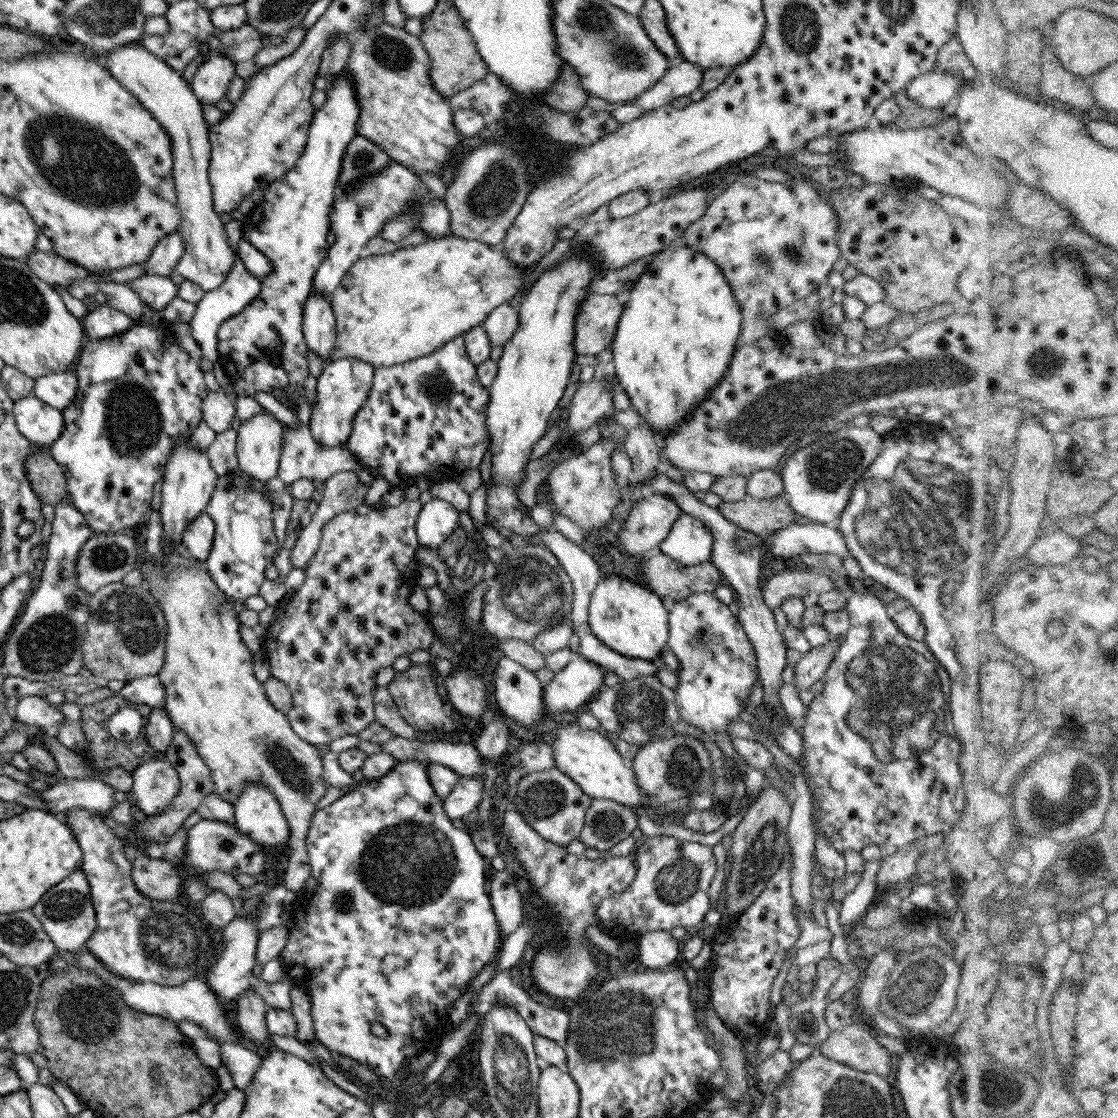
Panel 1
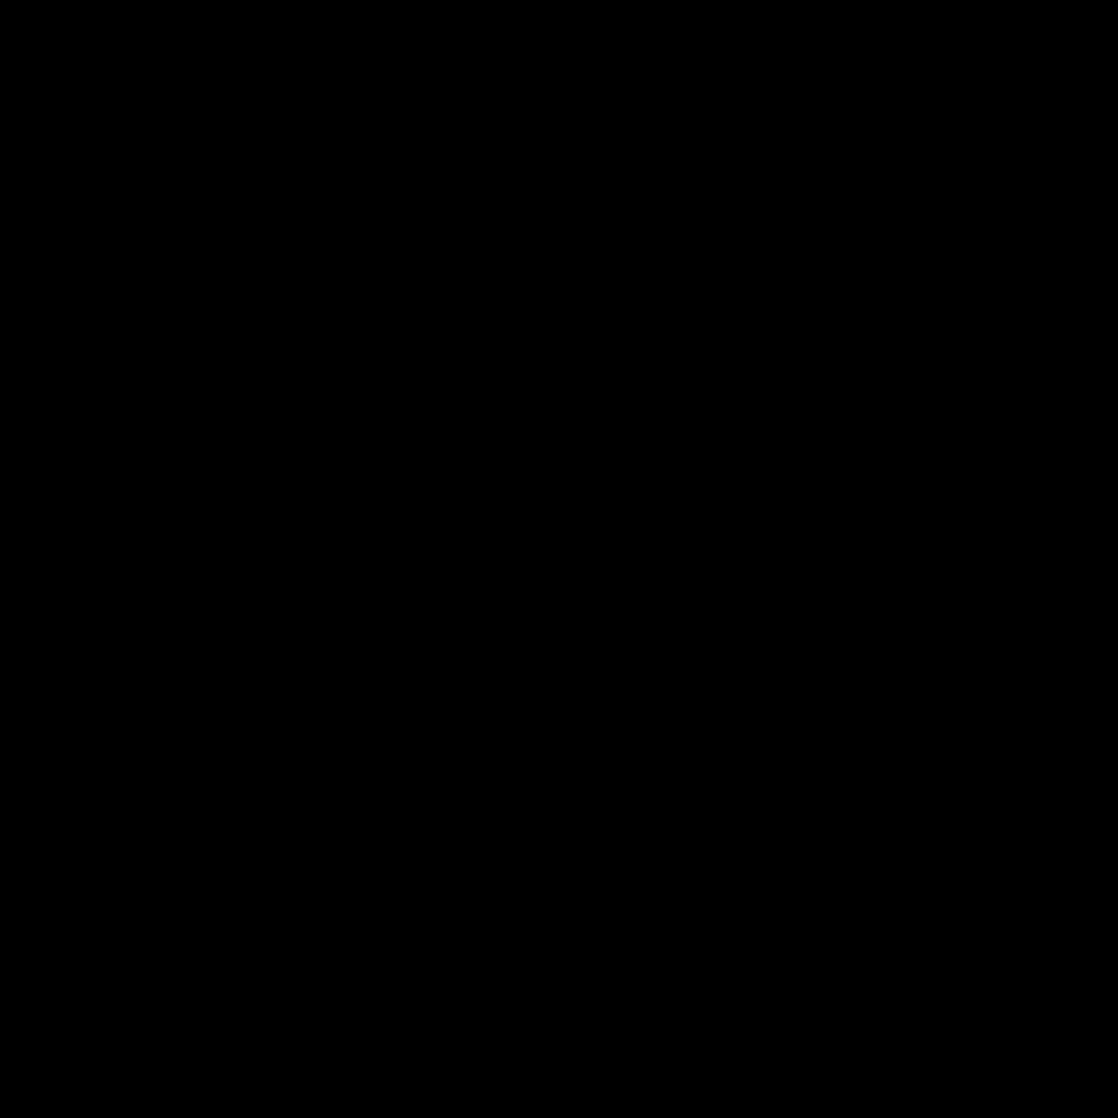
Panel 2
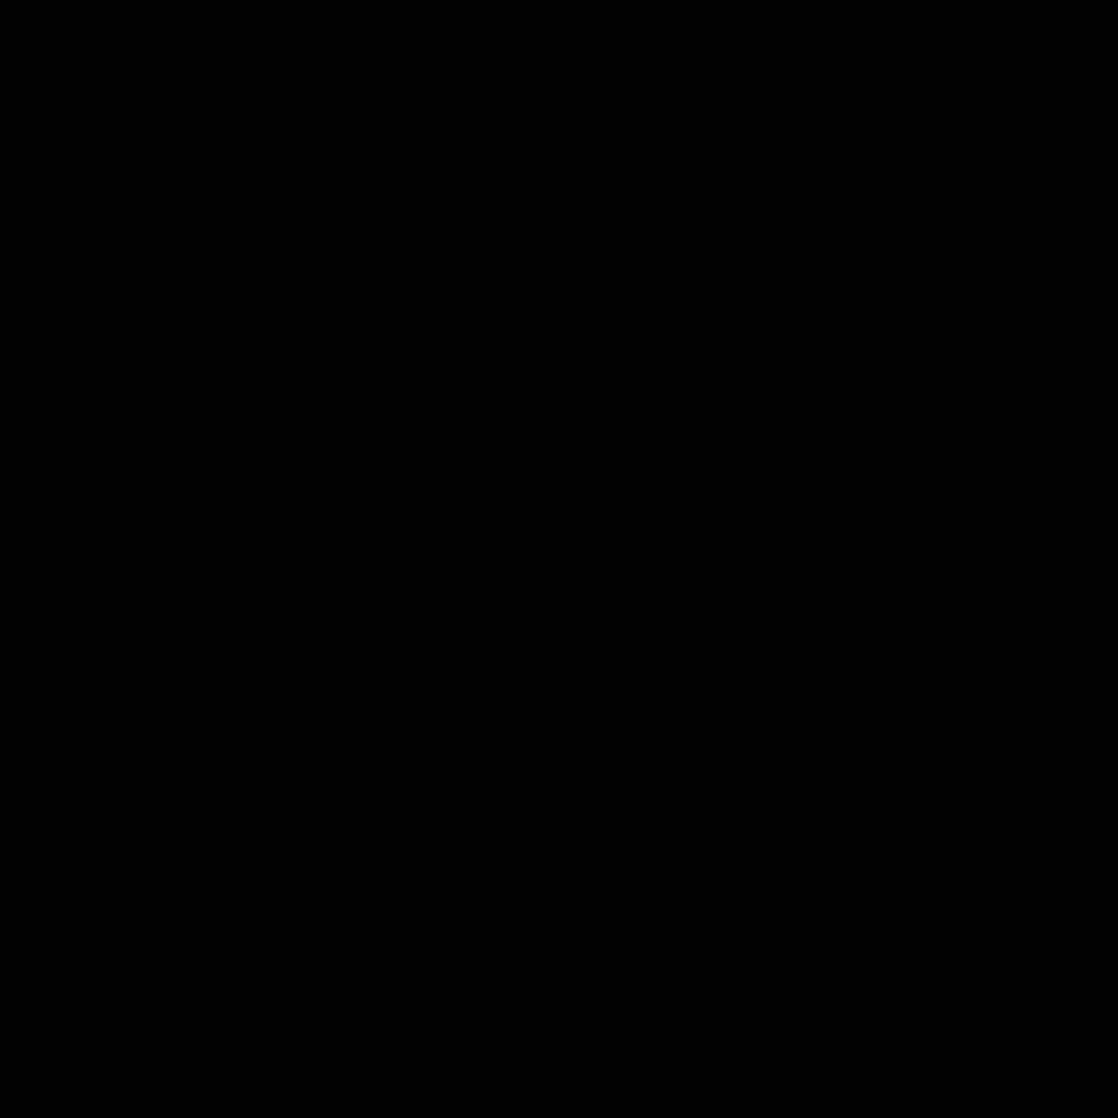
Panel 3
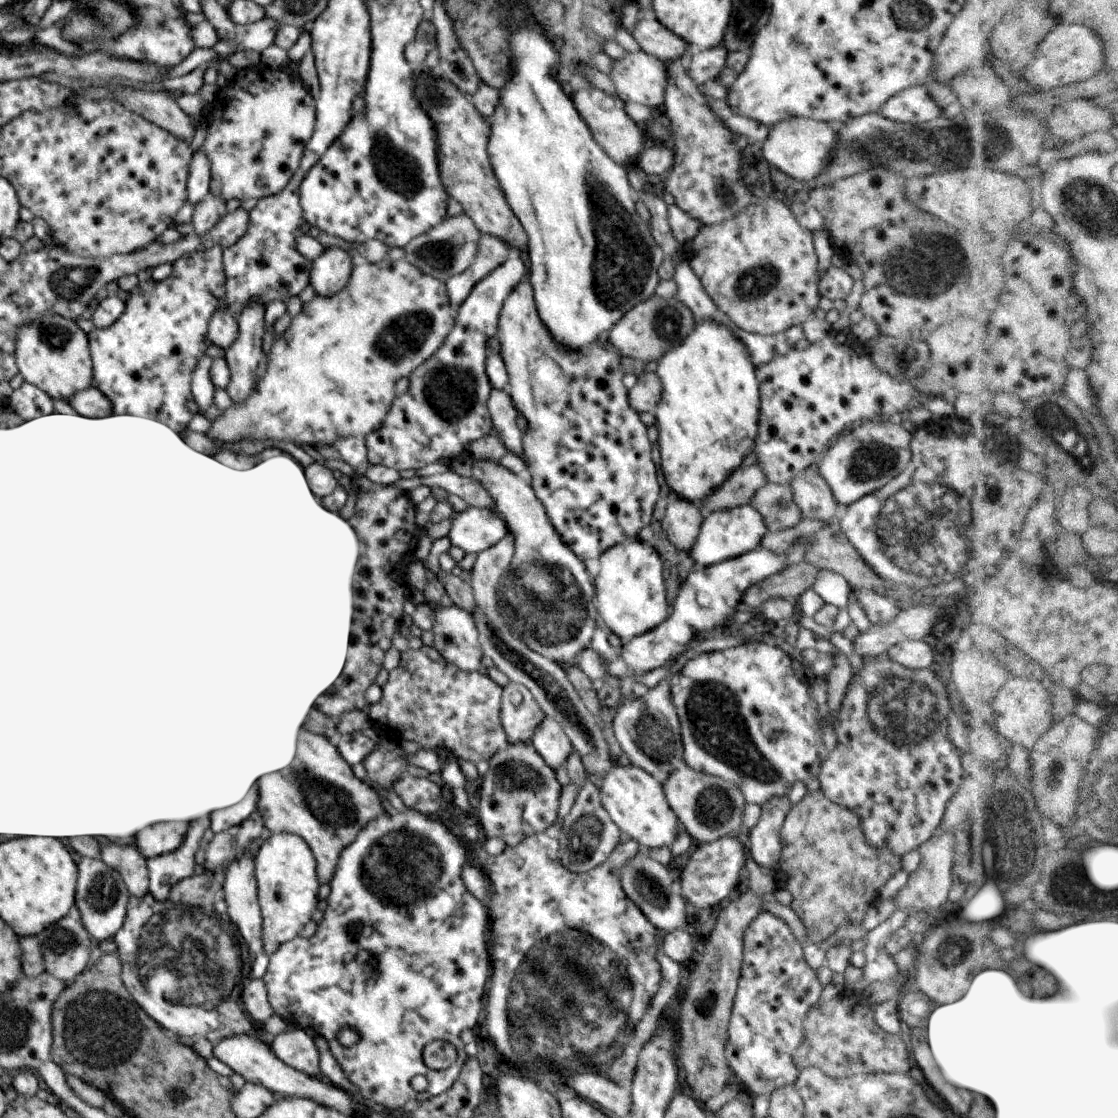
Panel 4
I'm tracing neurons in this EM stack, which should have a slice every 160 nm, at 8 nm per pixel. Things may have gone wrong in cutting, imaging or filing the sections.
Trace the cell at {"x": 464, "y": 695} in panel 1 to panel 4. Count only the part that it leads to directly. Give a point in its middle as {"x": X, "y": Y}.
{"x": 455, "y": 636}

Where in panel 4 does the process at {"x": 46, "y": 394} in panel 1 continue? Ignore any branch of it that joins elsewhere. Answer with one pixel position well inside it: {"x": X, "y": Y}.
{"x": 91, "y": 404}

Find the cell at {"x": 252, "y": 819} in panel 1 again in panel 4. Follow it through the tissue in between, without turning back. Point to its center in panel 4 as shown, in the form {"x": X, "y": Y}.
{"x": 288, "y": 883}

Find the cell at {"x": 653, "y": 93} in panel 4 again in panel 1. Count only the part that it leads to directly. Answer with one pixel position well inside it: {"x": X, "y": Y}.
{"x": 618, "y": 62}

